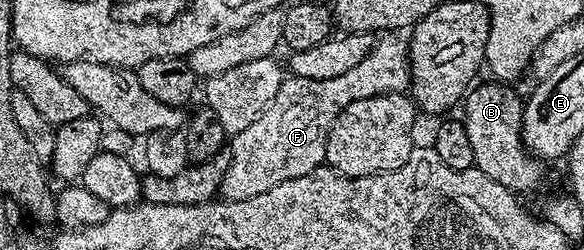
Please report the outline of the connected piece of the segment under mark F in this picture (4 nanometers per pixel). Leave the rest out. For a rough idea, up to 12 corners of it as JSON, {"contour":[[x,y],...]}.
{"contour":[[393,29],[339,77],[286,78],[232,136],[220,190],[267,193],[325,163],[351,101],[410,86]]}

